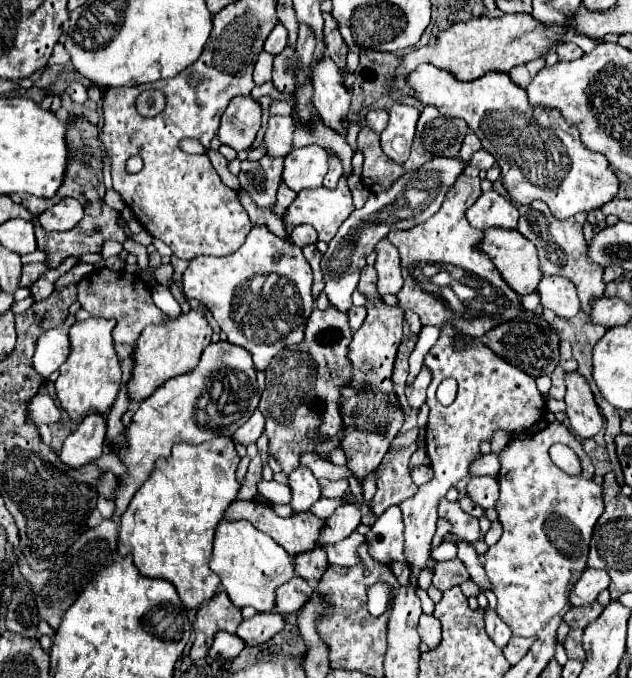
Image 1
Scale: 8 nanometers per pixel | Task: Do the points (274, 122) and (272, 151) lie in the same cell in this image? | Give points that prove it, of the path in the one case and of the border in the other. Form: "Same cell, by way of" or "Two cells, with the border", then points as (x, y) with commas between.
Same cell, by way of (270, 137)

